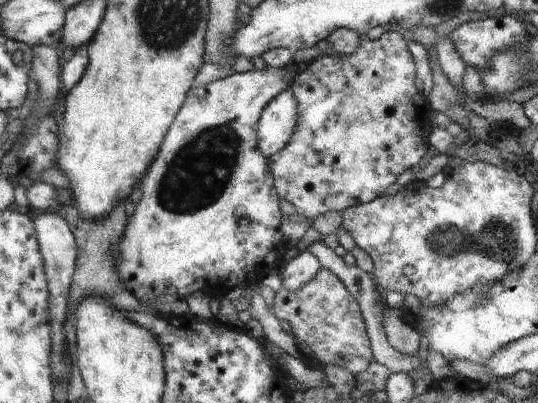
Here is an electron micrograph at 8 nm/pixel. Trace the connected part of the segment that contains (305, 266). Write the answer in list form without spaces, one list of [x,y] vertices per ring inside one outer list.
[[[306,249],[288,261],[286,266],[280,268],[280,275],[283,286],[298,290],[310,283],[320,270],[322,270],[322,262],[319,257]]]

